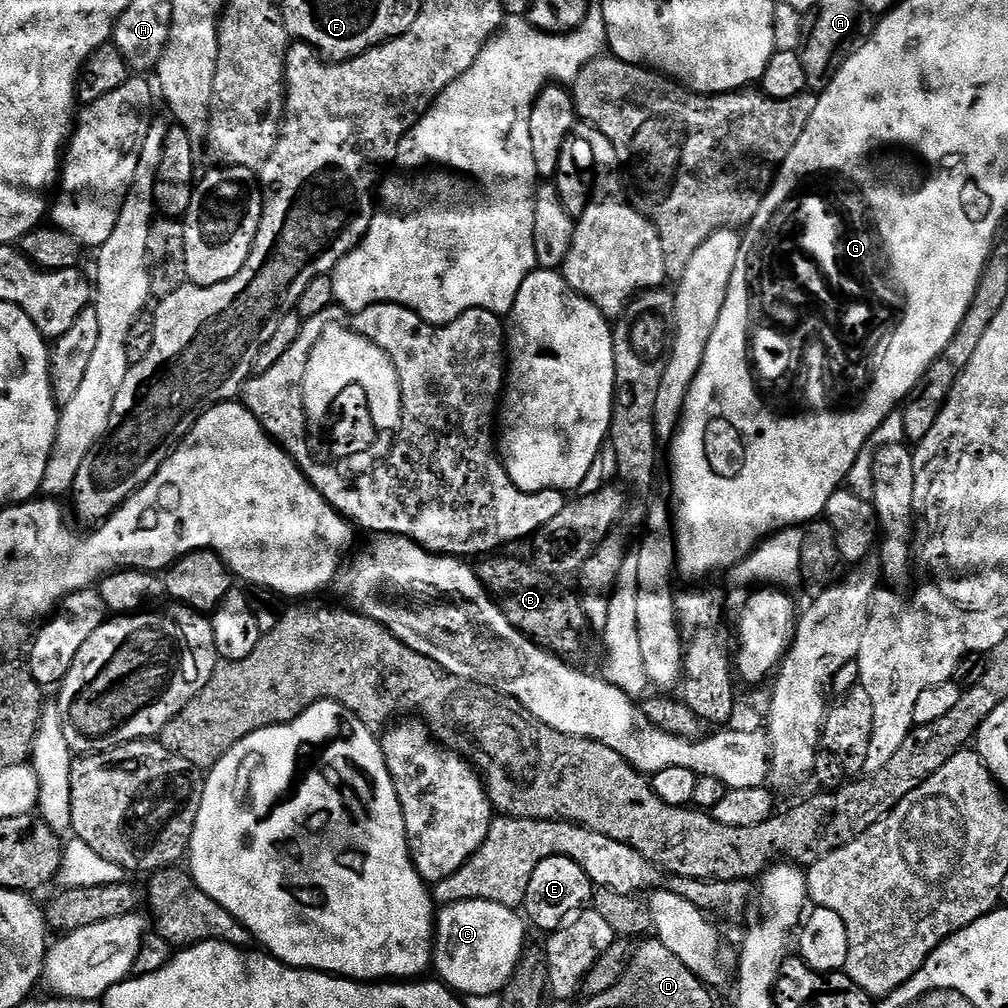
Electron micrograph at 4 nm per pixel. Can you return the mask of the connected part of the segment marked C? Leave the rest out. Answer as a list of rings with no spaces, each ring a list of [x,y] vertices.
[[[467,900],[441,907],[434,920],[434,947],[432,950],[434,972],[441,976],[437,977],[447,987],[461,997],[496,996],[503,992],[504,987],[510,982],[520,957],[524,954],[526,947],[524,924],[526,928],[525,917],[517,909],[507,908],[498,902]]]

